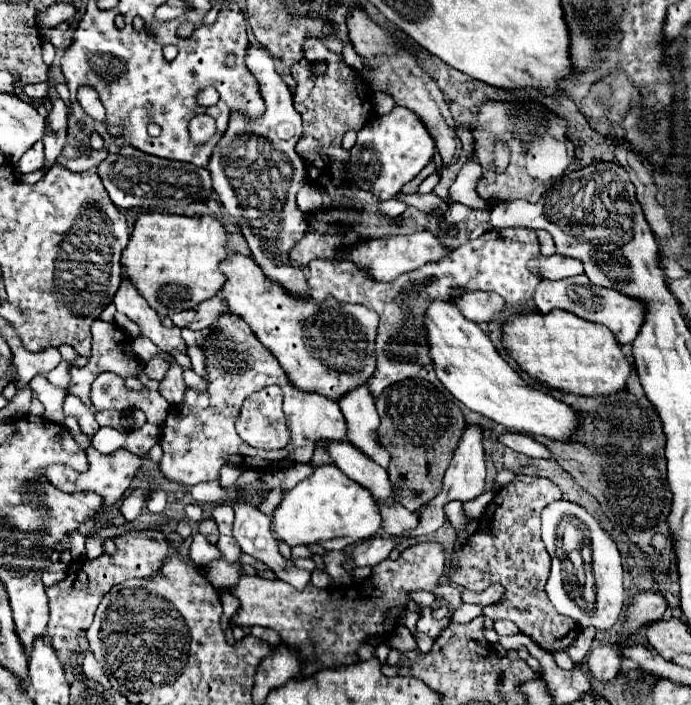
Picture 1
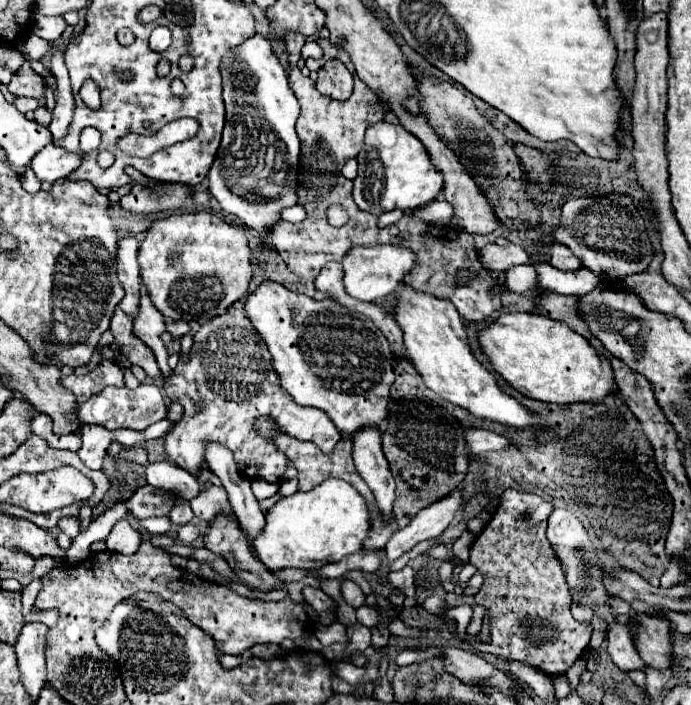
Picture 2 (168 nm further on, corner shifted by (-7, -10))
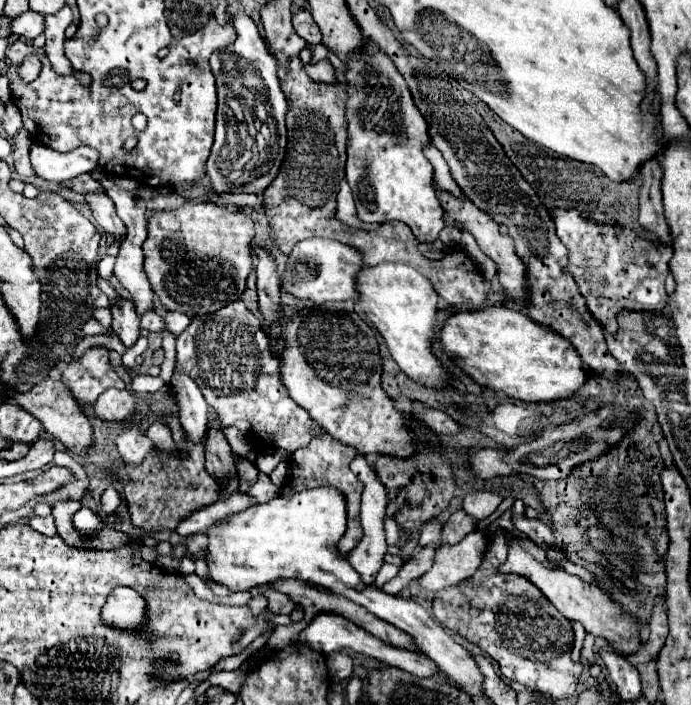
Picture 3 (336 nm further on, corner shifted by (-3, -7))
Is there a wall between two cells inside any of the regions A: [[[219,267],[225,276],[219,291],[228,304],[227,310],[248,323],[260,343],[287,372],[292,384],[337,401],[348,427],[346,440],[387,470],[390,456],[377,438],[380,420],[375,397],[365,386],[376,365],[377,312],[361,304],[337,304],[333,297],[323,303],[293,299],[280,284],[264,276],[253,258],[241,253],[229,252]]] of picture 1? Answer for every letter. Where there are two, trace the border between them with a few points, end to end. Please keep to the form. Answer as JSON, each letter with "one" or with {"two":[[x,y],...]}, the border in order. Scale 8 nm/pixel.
{"A":{"two":[[364,384],[361,383],[358,386],[352,387],[337,401]]}}

